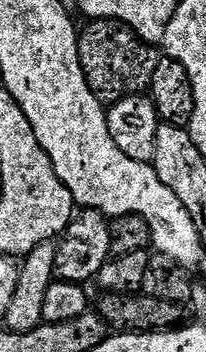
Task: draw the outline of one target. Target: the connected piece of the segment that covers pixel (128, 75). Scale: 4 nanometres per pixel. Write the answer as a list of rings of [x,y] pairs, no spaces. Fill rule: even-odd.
[[[95,20],[86,25],[86,28],[80,29],[77,45],[79,62],[83,66],[87,86],[91,86],[91,94],[95,94],[95,98],[103,106],[118,104],[128,96],[142,95],[155,74],[158,49],[140,40],[130,28],[118,24],[116,20]]]

